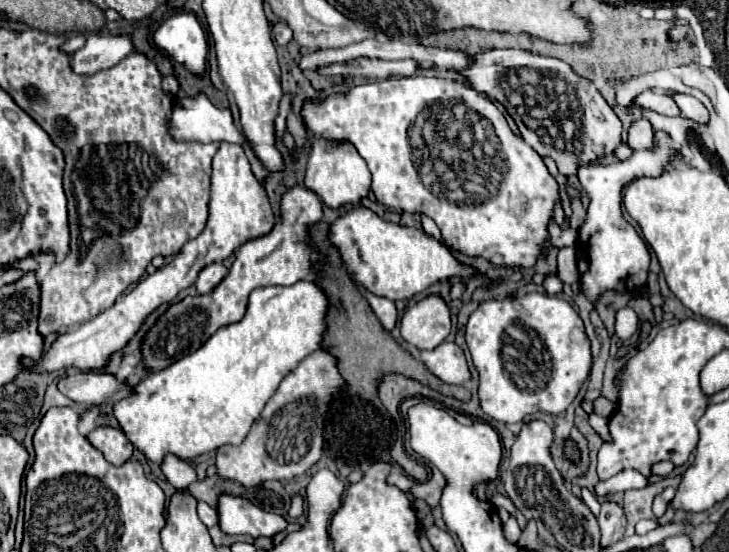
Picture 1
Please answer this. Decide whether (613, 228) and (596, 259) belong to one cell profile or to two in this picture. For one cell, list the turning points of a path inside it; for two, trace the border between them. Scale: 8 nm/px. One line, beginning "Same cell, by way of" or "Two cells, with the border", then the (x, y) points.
Same cell, by way of (605, 246)

